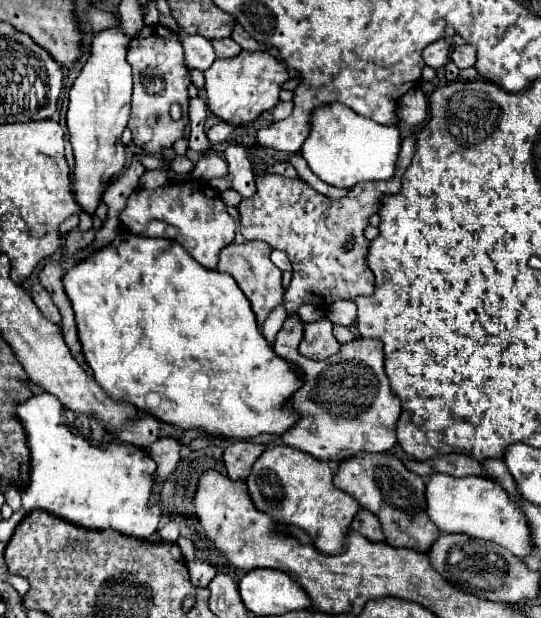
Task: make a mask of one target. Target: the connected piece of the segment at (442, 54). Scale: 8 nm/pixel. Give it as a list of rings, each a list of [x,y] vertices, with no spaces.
[[[446,39],[434,41],[434,43],[430,43],[430,45],[422,51],[424,63],[430,65],[430,67],[436,67],[436,69],[442,67],[442,65],[446,65],[448,57],[450,57],[450,43],[448,43]]]

